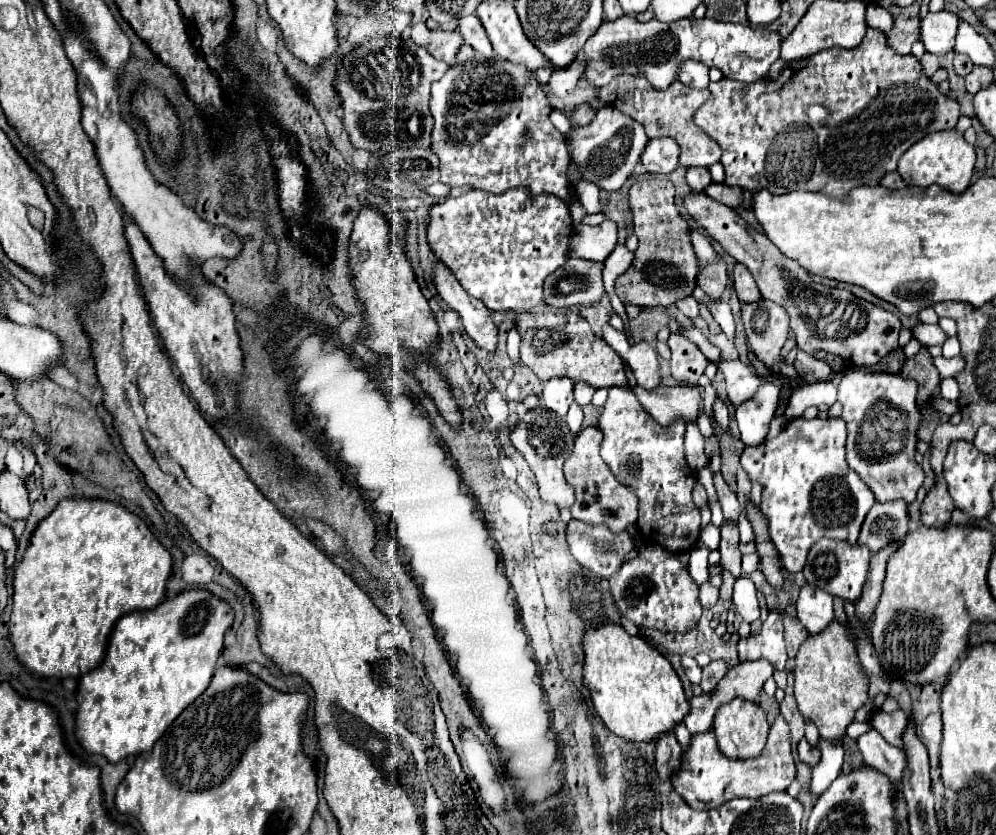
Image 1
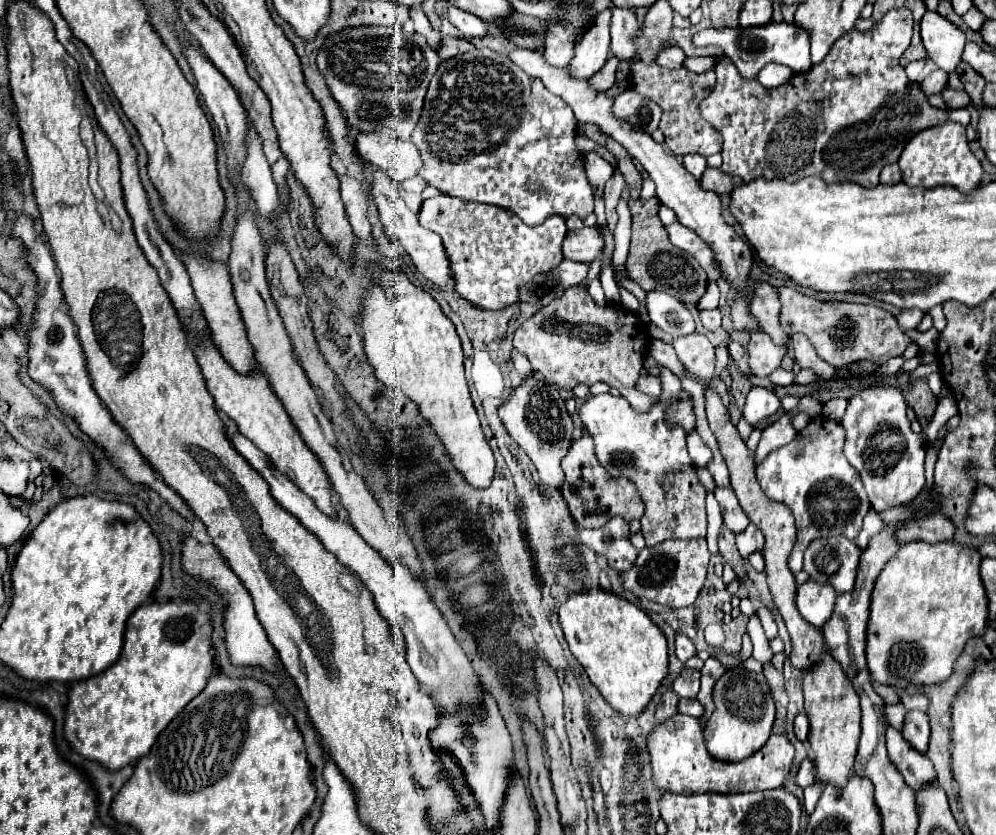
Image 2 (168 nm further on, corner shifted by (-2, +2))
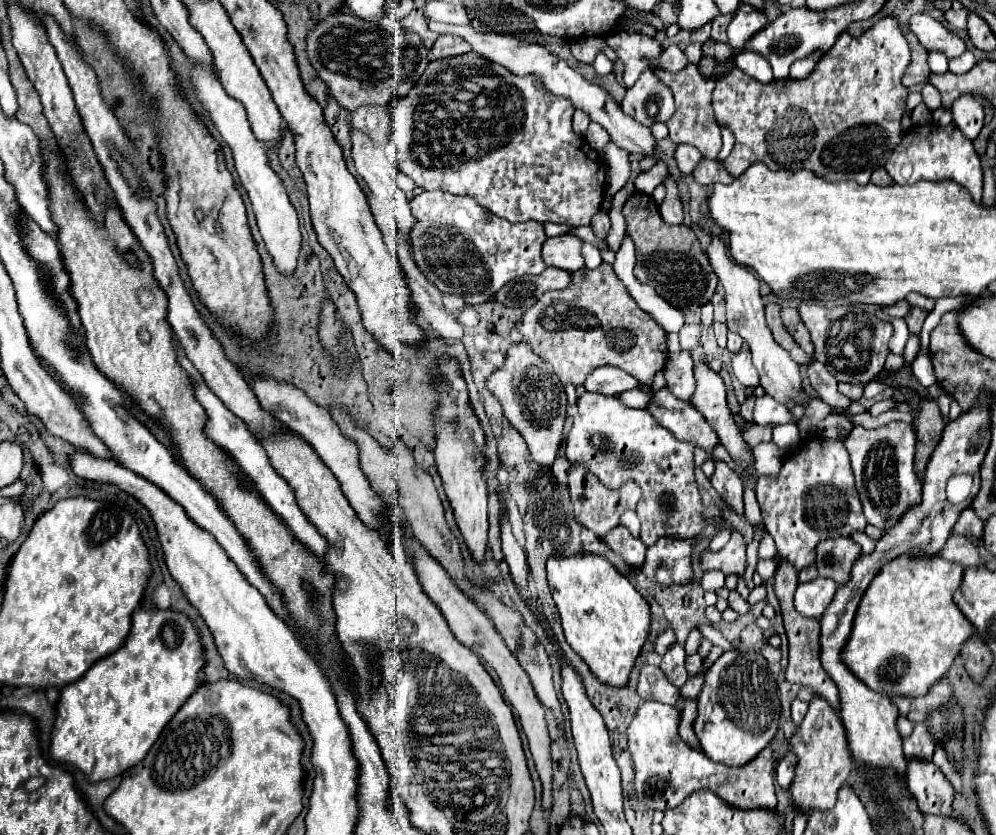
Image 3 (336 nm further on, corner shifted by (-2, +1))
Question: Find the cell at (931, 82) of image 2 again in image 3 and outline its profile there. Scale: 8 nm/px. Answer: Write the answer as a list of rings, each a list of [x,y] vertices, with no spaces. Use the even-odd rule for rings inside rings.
[[[924,85],[920,93],[922,93],[922,103],[924,103],[930,111],[934,111],[934,109],[940,107],[940,93],[938,93],[932,85]]]

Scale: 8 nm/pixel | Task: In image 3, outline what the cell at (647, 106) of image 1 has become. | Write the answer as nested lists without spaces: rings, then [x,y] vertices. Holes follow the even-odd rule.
[[[686,65],[678,73],[670,73],[670,71],[656,71],[656,73],[664,79],[664,83],[668,83],[676,99],[676,113],[666,121],[670,139],[676,145],[678,143],[696,145],[696,149],[700,149],[704,157],[716,159],[718,151],[722,149],[722,137],[720,137],[720,127],[716,123],[716,117],[714,117],[714,109],[712,109],[712,91],[716,85],[714,79],[702,75],[696,65]]]

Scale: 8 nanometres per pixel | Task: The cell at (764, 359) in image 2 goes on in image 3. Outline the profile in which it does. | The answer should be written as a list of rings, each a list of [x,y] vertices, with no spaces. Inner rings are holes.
[[[740,351],[740,353],[734,355],[734,359],[732,359],[732,371],[734,371],[734,377],[744,387],[756,387],[758,385],[758,375],[756,375],[756,369],[752,365],[750,351]]]

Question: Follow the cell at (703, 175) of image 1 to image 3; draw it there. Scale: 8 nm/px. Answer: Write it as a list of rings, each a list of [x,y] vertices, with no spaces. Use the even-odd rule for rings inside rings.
[[[682,143],[682,145],[676,145],[674,157],[676,157],[676,165],[678,165],[680,173],[692,173],[702,155],[700,155],[700,151],[696,147]]]

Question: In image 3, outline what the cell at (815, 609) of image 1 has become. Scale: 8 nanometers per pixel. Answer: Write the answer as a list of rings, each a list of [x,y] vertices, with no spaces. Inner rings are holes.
[[[818,577],[808,583],[800,583],[796,589],[796,599],[794,599],[796,611],[804,617],[820,619],[828,603],[832,603],[836,589],[838,585],[832,583],[832,579],[824,579],[824,577]]]

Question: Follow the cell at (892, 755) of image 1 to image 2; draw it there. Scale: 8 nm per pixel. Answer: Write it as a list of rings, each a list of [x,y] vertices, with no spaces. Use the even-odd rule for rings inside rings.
[[[892,726],[886,728],[886,750],[888,758],[892,760],[892,764],[912,790],[918,790],[922,784],[936,780],[932,762],[928,762],[928,758],[918,750],[912,750],[912,746],[908,746],[902,734]]]

